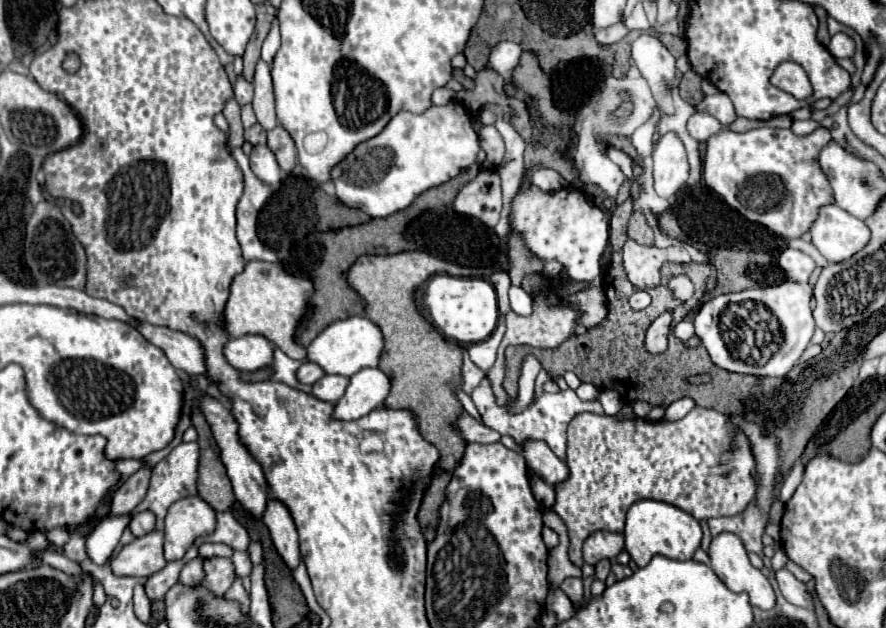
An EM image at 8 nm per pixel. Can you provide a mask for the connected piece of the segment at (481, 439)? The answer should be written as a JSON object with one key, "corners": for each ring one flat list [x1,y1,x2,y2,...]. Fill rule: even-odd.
{"corners":[[463,412,463,416,457,420,457,428,461,430,463,438,467,442,479,442,479,444,491,444,491,442,499,442,501,434,479,424,477,420,473,420,467,412]]}

